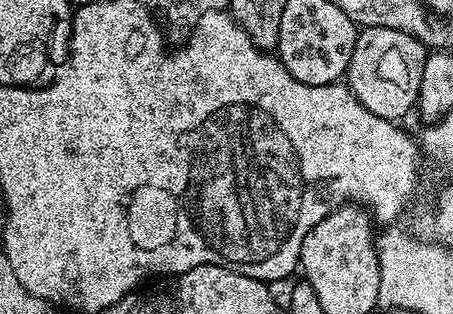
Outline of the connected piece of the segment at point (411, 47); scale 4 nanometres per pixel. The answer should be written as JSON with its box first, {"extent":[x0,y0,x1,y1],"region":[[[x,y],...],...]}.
{"extent":[345,27,424,121],"region":[[[388,27],[363,28],[358,34],[345,80],[350,92],[364,108],[372,111],[372,115],[394,121],[415,108],[422,83],[423,60],[424,46],[414,37]]]}

